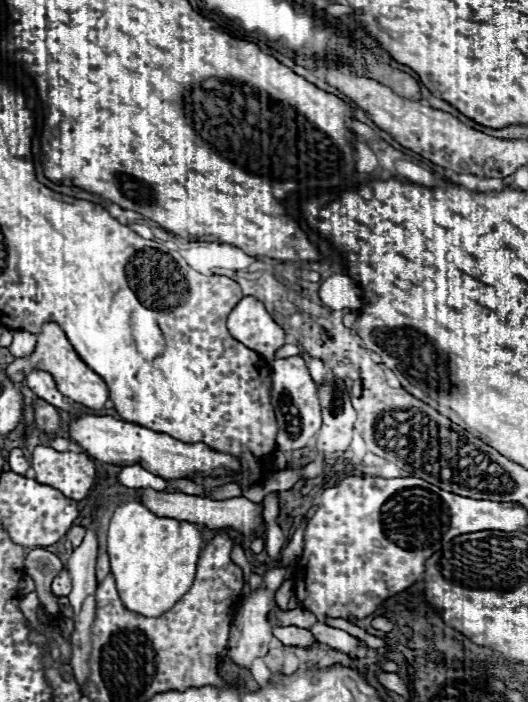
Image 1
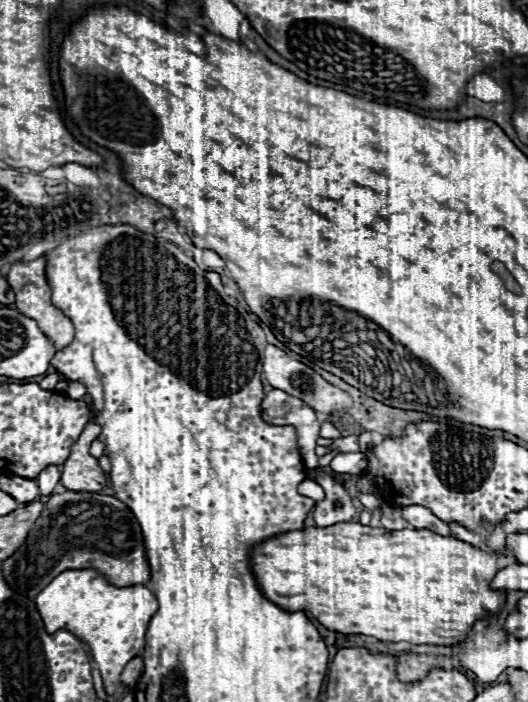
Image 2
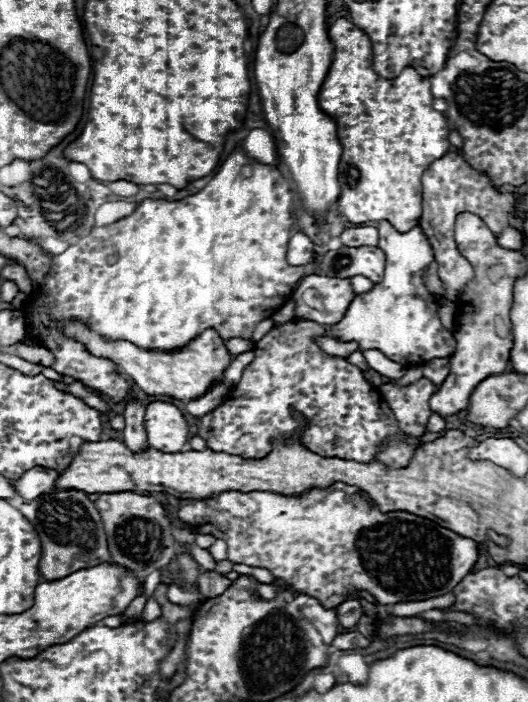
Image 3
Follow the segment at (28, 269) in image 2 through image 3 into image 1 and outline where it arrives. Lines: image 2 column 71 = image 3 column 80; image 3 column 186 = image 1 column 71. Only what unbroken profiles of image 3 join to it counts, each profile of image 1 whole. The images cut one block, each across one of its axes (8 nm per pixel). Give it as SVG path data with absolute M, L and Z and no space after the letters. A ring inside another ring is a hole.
M48 322L42 332L38 334L38 344L36 344L36 350L32 356L28 358L18 358L16 362L12 362L8 368L6 368L6 376L14 382L14 384L20 384L22 378L32 370L32 368L40 368L40 370L46 370L54 376L54 382L58 386L58 390L70 398L72 402L78 402L78 404L84 404L92 410L102 410L104 404L108 402L108 386L106 382L92 370L88 368L80 356L76 354L76 350L72 348L72 344L68 342L64 330L56 324L56 322Z

